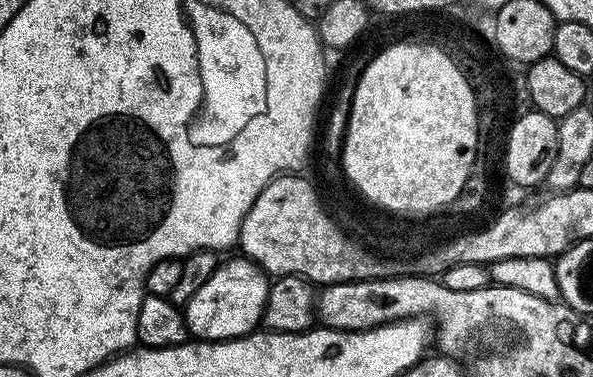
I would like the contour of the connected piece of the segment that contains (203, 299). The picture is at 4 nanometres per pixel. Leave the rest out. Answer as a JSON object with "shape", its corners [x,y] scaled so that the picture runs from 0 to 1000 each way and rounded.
{"shape":[[[398,682],[398,692],[378,690],[369,714],[352,729],[332,782],[315,798],[315,870],[331,897],[346,905],[390,905],[396,894],[428,883],[438,870],[454,764],[452,727],[415,682]]]}

